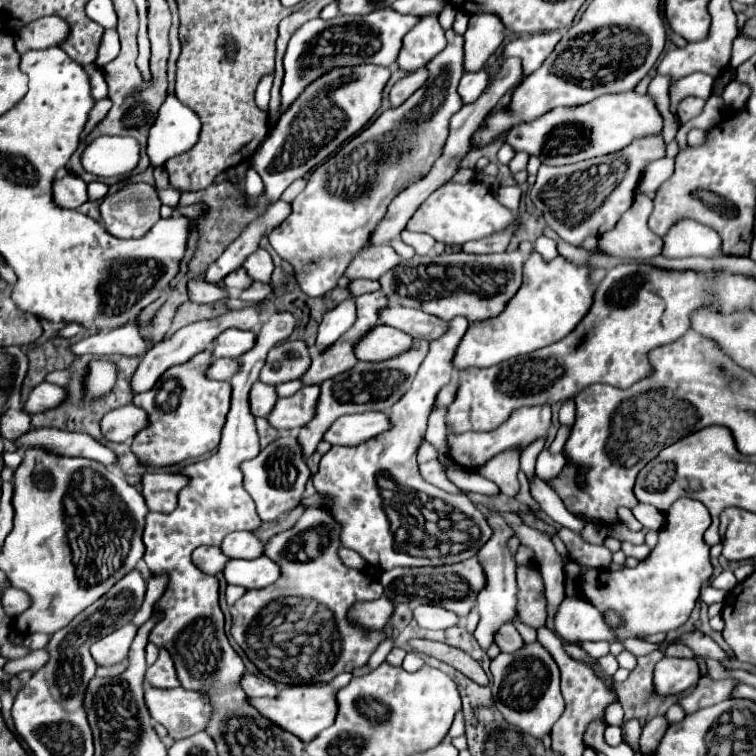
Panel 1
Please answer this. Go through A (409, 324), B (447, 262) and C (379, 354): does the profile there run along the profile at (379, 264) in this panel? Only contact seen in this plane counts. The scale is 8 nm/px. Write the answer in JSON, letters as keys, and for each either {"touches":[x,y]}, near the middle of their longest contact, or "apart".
{"A":"apart","B":{"touches":[390,269]},"C":"apart"}

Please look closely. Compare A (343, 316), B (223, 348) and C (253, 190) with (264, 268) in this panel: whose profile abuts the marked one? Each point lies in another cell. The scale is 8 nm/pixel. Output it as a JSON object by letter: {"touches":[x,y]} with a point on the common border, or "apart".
{"A":"apart","B":"apart","C":"apart"}

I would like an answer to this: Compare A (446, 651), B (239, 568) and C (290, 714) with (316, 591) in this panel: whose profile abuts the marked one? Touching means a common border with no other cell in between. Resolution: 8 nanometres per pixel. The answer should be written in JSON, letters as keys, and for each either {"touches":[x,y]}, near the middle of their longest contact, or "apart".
{"A":"apart","B":{"touches":[274,581]},"C":{"touches":[315,682]}}

